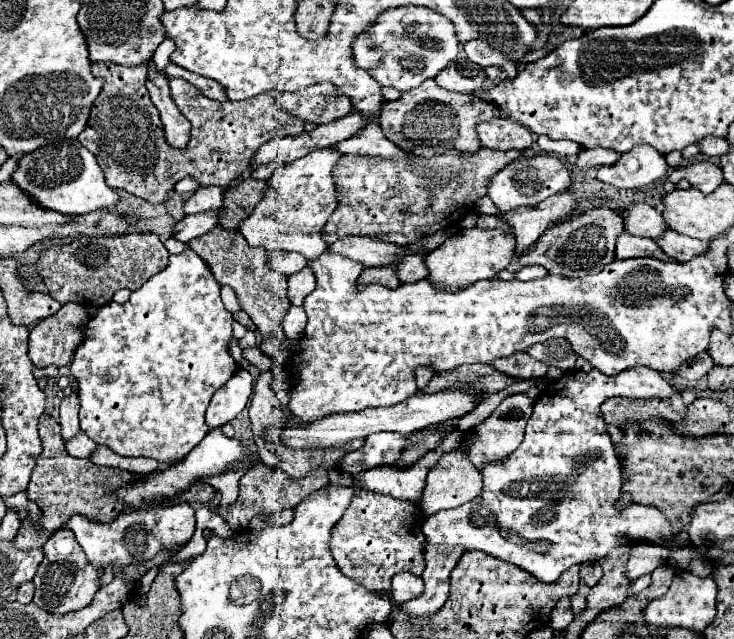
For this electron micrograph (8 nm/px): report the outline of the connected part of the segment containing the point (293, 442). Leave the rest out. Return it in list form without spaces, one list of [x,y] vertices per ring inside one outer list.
[[[455,390],[455,392],[437,392],[437,394],[415,394],[411,400],[405,400],[395,406],[387,408],[365,408],[359,412],[333,412],[323,416],[321,420],[305,422],[287,412],[285,426],[269,426],[263,432],[265,442],[283,442],[293,450],[317,450],[317,448],[333,448],[339,444],[347,444],[355,438],[367,438],[377,432],[399,432],[411,434],[415,430],[423,430],[431,424],[439,424],[449,418],[461,418],[475,408],[475,394],[473,390]]]

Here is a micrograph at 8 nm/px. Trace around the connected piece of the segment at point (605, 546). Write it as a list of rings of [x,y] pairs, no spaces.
[[[643,366],[629,368],[617,376],[605,376],[595,368],[591,372],[571,370],[563,374],[559,380],[549,382],[535,404],[529,428],[525,430],[523,444],[501,462],[491,462],[481,468],[481,496],[459,508],[437,512],[435,516],[429,516],[425,520],[421,530],[427,538],[427,544],[463,546],[465,552],[483,550],[489,556],[495,556],[499,560],[511,562],[527,570],[541,582],[555,582],[571,566],[599,562],[611,550],[621,548],[625,544],[641,540],[657,544],[667,542],[667,538],[671,536],[671,524],[667,524],[663,512],[659,512],[655,506],[629,504],[623,510],[617,508],[617,500],[621,498],[623,486],[623,470],[613,450],[611,436],[607,432],[607,424],[603,420],[600,406],[613,396],[635,396],[633,392],[643,392],[643,400],[669,400],[675,394],[675,388],[659,372]]]

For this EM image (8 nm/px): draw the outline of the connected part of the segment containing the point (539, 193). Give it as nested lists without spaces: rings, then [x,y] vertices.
[[[541,154],[541,156],[517,160],[499,174],[495,174],[487,188],[487,196],[495,202],[499,212],[511,212],[521,206],[535,206],[541,200],[567,190],[569,186],[571,186],[571,172],[567,170],[567,166],[555,156]]]

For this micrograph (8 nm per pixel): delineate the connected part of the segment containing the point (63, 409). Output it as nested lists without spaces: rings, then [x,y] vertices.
[[[71,394],[71,396],[65,396],[61,406],[59,406],[59,412],[61,412],[61,434],[63,434],[63,440],[69,440],[73,436],[77,436],[81,432],[81,426],[79,426],[79,418],[77,418],[77,412],[73,412],[73,404],[79,404],[77,400],[77,394]]]

